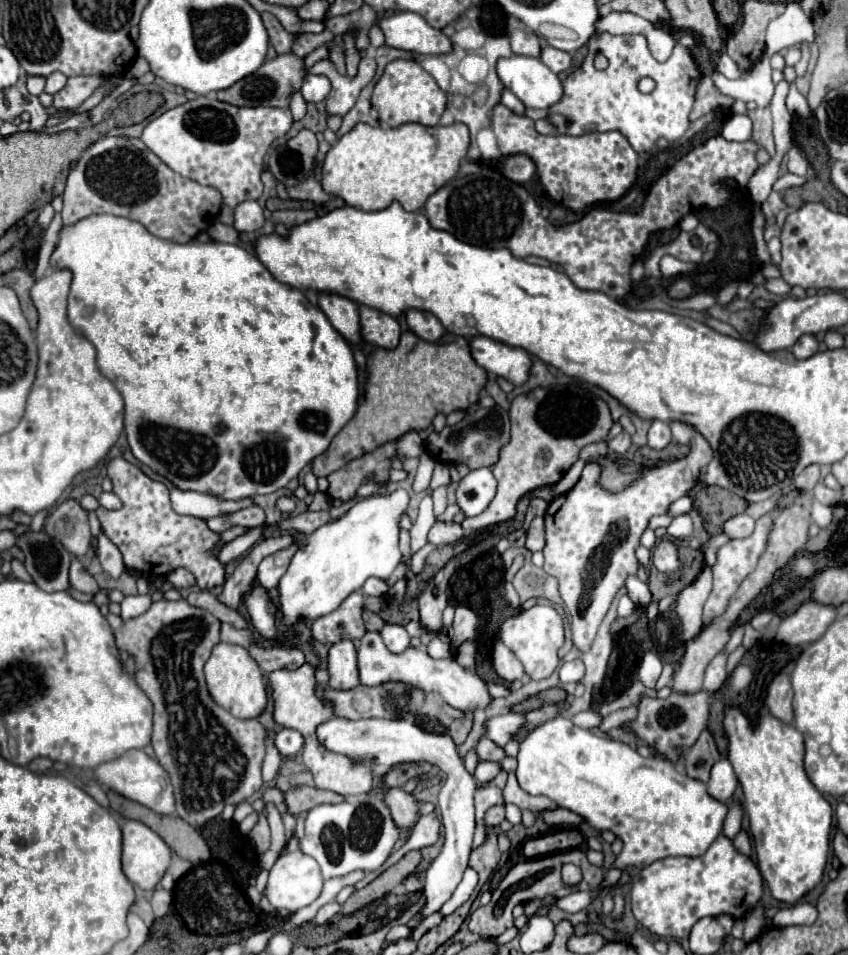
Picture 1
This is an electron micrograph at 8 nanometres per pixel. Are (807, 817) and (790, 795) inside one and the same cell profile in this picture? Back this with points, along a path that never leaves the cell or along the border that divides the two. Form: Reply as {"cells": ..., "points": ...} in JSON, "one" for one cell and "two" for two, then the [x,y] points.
{"cells":"one","points":[[803,802]]}

